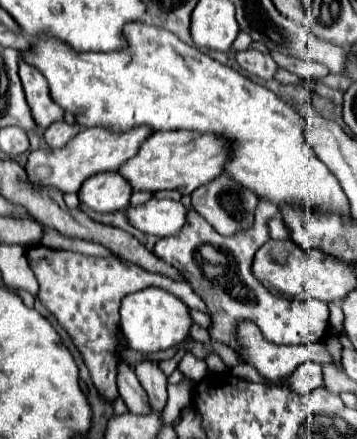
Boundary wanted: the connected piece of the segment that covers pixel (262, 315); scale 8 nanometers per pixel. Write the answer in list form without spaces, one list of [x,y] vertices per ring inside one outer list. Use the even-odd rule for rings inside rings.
[[[259,200],[255,210],[255,221],[251,230],[245,230],[235,236],[221,236],[215,232],[211,224],[205,222],[195,210],[189,210],[187,224],[183,230],[175,236],[159,238],[157,244],[153,246],[155,256],[165,260],[167,264],[175,266],[187,282],[193,286],[197,294],[203,294],[203,300],[207,302],[211,310],[211,338],[235,348],[235,338],[233,338],[233,324],[237,318],[249,318],[253,320],[263,336],[269,342],[275,344],[313,344],[323,340],[327,332],[327,318],[329,310],[327,304],[321,300],[287,300],[281,296],[275,296],[267,292],[259,280],[253,278],[251,274],[251,262],[253,254],[271,238],[267,234],[267,222],[271,218],[279,216],[278,208]],[[203,246],[211,246],[217,254],[217,262],[211,262],[203,256]]]

